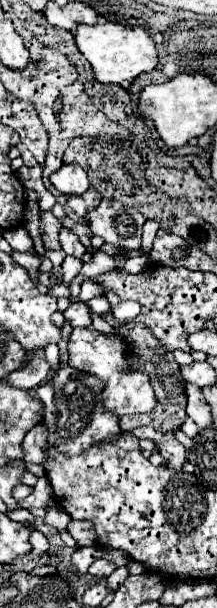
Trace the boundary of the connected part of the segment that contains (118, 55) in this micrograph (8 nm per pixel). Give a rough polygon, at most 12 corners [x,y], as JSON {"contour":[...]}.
{"contour":[[120,23],[80,25],[96,81],[122,85],[158,65],[152,35]]}

